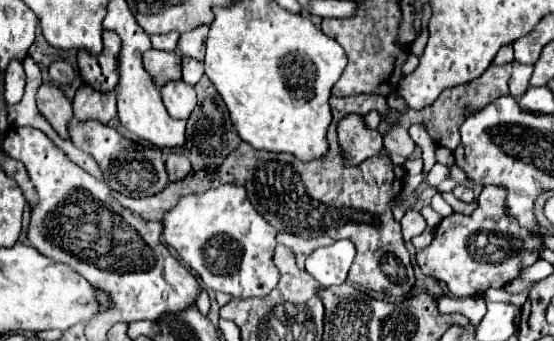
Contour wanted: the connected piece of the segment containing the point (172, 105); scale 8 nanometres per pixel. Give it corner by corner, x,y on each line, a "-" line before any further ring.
176,79
176,81
168,81
162,89
162,99
164,99
164,105
170,113
170,117
174,119
188,119
194,105
196,105
196,93
194,93
194,87
190,85
184,85
182,79

